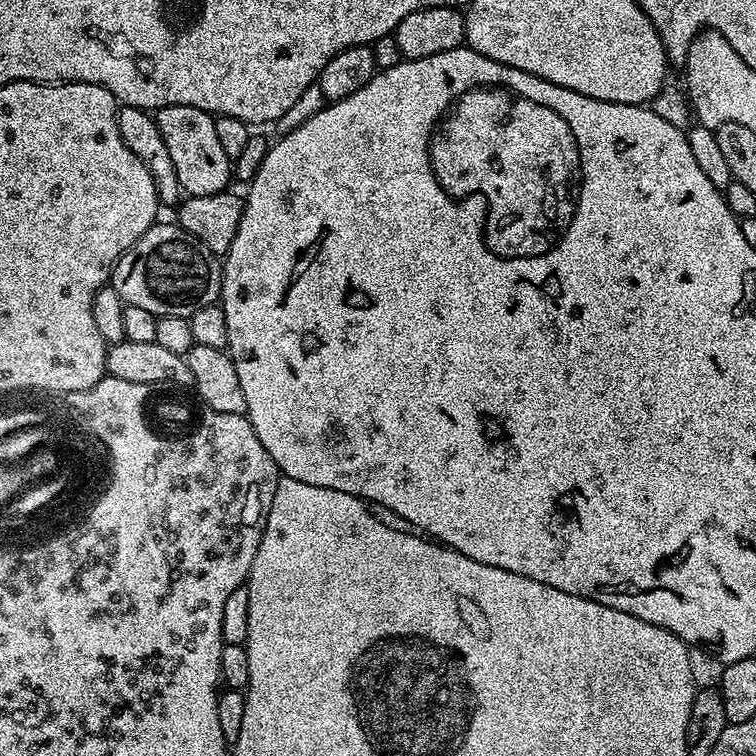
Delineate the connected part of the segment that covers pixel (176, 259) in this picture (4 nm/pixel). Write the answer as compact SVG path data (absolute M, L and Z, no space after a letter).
M157 222L150 230L146 230L146 234L142 234L142 238L138 238L132 249L124 253L118 261L112 270L110 287L118 290L125 304L142 306L156 317L166 314L190 317L194 310L202 310L202 306L210 306L219 301L221 271L222 264L218 257L206 246L202 246L198 238L194 238L185 228L180 227L179 223Z

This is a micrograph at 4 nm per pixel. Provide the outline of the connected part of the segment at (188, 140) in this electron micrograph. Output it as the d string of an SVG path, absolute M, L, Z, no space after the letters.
M166 106L155 113L156 125L170 150L174 162L174 174L178 174L181 189L188 196L218 194L229 187L228 179L234 176L233 161L218 143L216 121L210 112L203 112L194 106Z

